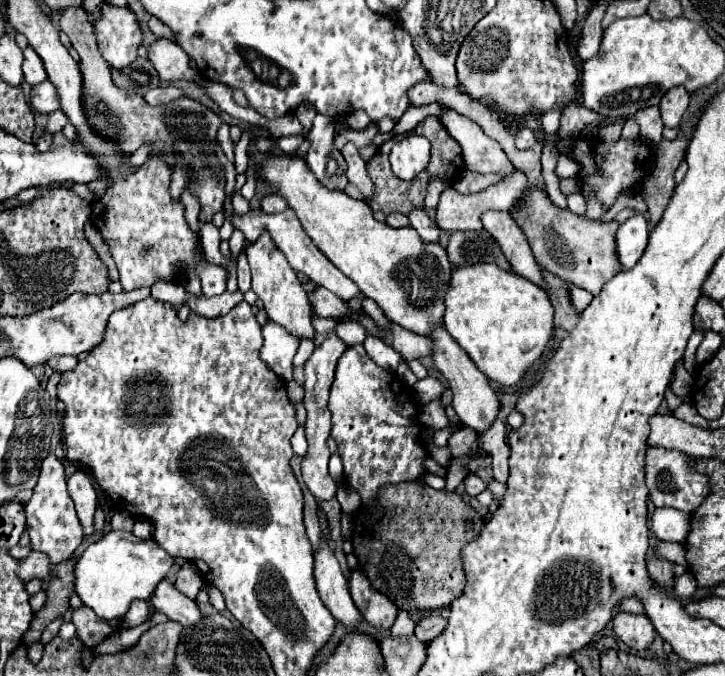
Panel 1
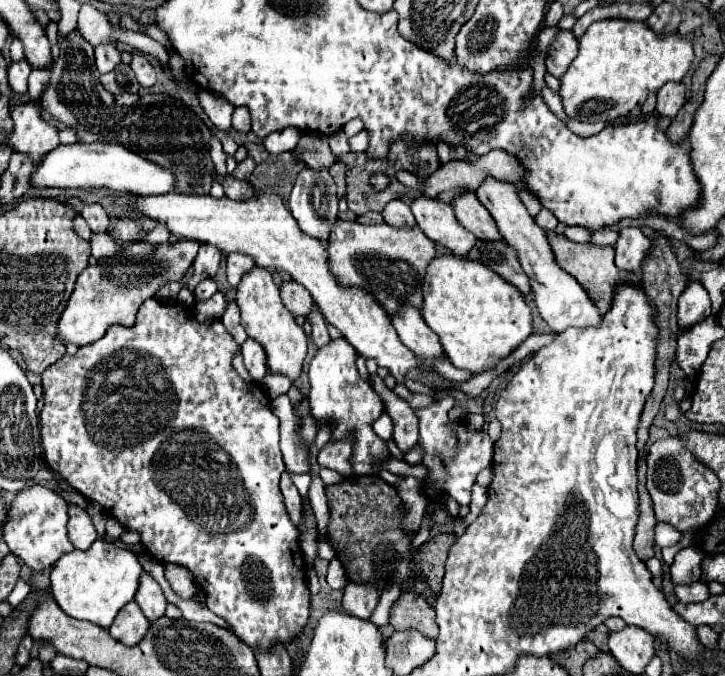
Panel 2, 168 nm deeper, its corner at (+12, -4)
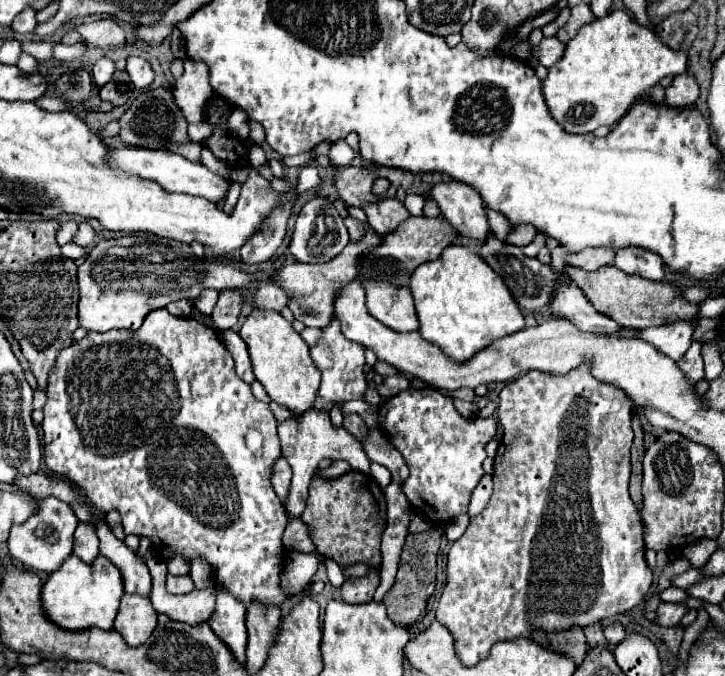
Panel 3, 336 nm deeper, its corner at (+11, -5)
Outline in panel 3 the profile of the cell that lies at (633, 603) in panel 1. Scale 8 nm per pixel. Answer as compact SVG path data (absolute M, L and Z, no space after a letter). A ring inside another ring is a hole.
M613 622L613 624L609 624L609 626L605 626L605 638L611 642L611 644L619 644L623 638L625 638L625 628L623 628L623 624L619 624L619 622Z

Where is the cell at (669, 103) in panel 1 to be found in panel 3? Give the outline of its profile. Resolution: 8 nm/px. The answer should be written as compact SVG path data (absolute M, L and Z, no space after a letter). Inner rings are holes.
M691 74L675 76L671 86L665 90L665 104L671 108L693 106L699 98L699 86Z

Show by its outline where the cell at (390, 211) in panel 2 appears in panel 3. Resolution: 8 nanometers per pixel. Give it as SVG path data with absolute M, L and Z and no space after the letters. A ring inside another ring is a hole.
M385 198L377 204L365 204L363 206L365 214L367 214L367 222L369 226L377 232L377 234L387 234L393 232L401 222L405 222L411 214L403 208L403 202L399 202L397 198Z

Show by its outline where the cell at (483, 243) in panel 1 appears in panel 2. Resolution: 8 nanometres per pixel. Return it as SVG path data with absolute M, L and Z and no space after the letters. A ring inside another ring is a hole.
M482 241L478 243L470 253L470 259L482 261L484 265L492 267L500 277L504 277L508 283L518 287L522 295L528 295L530 289L530 279L524 273L516 249L512 249L506 241ZM482 251L482 253L480 253Z

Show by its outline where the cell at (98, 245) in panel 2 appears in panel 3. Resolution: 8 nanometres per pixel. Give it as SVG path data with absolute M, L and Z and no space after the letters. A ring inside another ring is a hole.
M69 242L69 244L63 246L61 256L63 256L63 258L73 258L73 260L77 260L77 258L87 256L87 252L89 252L89 248L85 248L85 246L77 246L77 244Z

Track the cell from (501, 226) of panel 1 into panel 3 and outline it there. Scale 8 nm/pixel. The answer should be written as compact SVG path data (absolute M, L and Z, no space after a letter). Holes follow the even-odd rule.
M445 180L431 190L429 198L439 204L441 214L457 228L461 236L485 240L491 234L485 204L475 188L463 182Z

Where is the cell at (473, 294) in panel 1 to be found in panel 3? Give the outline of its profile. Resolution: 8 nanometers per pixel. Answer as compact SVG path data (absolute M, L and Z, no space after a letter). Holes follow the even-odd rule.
M447 246L439 260L421 264L411 276L411 294L421 322L421 336L439 344L451 360L471 360L493 340L525 328L525 316L501 276L465 246Z

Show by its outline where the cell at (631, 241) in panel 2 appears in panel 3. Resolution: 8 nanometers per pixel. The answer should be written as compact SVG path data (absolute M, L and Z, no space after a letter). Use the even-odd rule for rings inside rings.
M621 248L621 252L615 252L613 264L625 274L637 274L647 280L665 280L663 260L655 252L645 252L645 248Z

